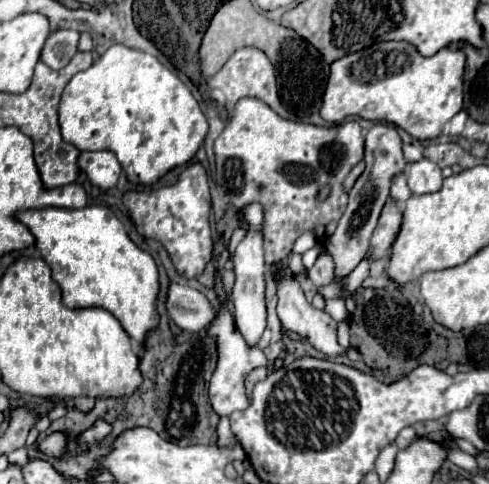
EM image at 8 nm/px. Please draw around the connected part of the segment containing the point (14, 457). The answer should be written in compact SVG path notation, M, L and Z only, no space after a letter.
M21 447L21 449L13 451L13 453L9 453L7 457L9 457L9 465L17 465L17 467L25 467L27 461L29 461L29 453L27 453L25 447Z

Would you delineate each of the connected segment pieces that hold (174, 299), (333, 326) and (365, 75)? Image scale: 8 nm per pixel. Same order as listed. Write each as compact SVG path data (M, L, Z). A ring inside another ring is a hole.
M177 283L169 285L165 307L177 327L193 333L205 331L217 313L213 303L201 291Z
M279 263L279 265L273 267L273 277L275 277L275 283L277 283L277 315L279 315L281 325L287 331L297 333L305 341L309 341L317 351L321 351L329 357L337 357L337 355L345 353L345 349L337 343L337 333L335 333L337 331L337 321L325 311L319 311L319 309L315 309L307 303L305 293L299 287L299 281L297 281L295 273L287 265Z
M373 43L331 63L319 113L327 123L341 123L353 115L393 123L419 141L435 139L445 123L463 107L463 73L465 53L459 49L441 49L433 57L423 57L411 43Z

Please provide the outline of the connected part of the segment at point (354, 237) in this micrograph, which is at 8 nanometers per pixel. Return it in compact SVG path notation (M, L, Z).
M377 123L365 135L365 171L355 181L353 189L349 191L349 205L335 229L335 233L323 243L329 255L335 261L335 275L337 279L347 277L359 261L369 251L369 239L377 225L377 219L383 211L385 201L389 199L389 185L395 175L401 175L407 167L407 161L401 151L401 137L393 125Z

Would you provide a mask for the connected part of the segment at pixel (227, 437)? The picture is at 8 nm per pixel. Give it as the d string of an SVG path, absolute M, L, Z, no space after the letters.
M221 417L219 425L217 425L217 445L219 447L231 447L235 443L237 443L237 439L229 427L229 417Z

